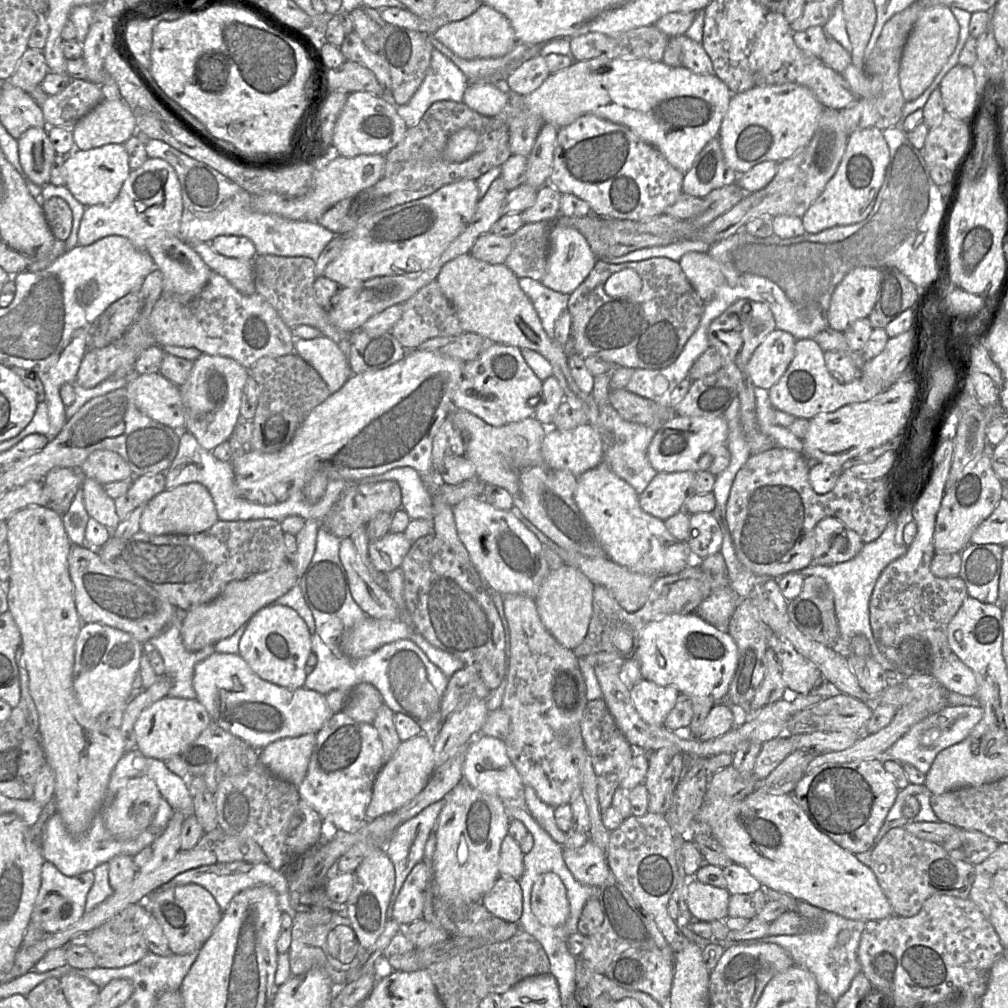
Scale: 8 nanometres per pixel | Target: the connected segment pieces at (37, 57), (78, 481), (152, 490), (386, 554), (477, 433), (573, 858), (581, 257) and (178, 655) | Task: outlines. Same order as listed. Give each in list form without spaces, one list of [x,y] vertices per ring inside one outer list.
[[[28,48],[21,56],[14,74],[5,83],[30,93],[42,83],[48,72],[42,50]]]
[[[53,468],[42,480],[52,509],[64,514],[70,507],[73,498],[82,487],[84,476],[78,469]]]
[[[164,473],[135,477],[125,494],[115,499],[116,513],[120,521],[125,520],[138,506],[146,505],[165,490]]]
[[[388,532],[380,539],[369,540],[368,554],[373,566],[388,573],[399,568],[411,547],[404,533]]]
[[[454,408],[450,418],[467,438],[464,456],[475,466],[479,480],[505,489],[512,497],[514,509],[559,547],[589,558],[606,557],[575,503],[577,476],[568,470],[550,467],[542,457],[541,445],[549,428],[544,428],[534,417],[495,427],[466,410]]]
[[[591,839],[577,849],[563,849],[564,861],[574,878],[584,885],[600,887],[611,870],[604,853]]]
[[[557,221],[552,223],[549,240],[546,272],[540,283],[553,291],[570,295],[587,278],[598,258],[579,231],[573,227],[558,224]]]
[[[176,608],[174,620],[162,633],[149,642],[163,658],[164,674],[173,680],[167,696],[196,699],[197,694],[193,688],[195,665],[212,655],[215,652],[215,645],[205,646],[197,652],[191,652],[185,648],[181,637],[181,628],[186,615],[186,610]]]

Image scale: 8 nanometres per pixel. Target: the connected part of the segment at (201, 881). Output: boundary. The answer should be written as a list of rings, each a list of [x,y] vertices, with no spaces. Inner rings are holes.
[[[245,861],[222,862],[184,871],[162,885],[158,890],[195,883],[208,890],[217,901],[222,912],[225,912],[232,898],[238,893],[248,888],[267,885],[272,887],[277,893],[282,911],[287,912],[293,917],[296,911],[288,905],[288,875],[290,872],[283,868],[281,870],[275,870],[267,863],[254,864]]]

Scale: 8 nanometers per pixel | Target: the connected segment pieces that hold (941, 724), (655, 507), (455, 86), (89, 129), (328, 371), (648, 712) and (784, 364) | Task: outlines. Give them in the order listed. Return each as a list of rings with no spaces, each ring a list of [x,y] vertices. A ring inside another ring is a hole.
[[[946,706],[939,712],[913,725],[876,759],[879,759],[881,762],[895,760],[901,764],[907,763],[926,775],[936,756],[942,750],[966,739],[982,717],[983,709],[980,706]]]
[[[691,471],[657,472],[638,496],[641,509],[662,521],[682,511],[686,500],[694,495],[695,476]]]
[[[434,48],[431,52],[430,66],[417,91],[406,104],[393,104],[407,128],[412,128],[419,123],[433,103],[443,100],[463,102],[469,82],[448,57]]]
[[[102,99],[71,128],[77,150],[124,144],[136,131],[134,112],[123,99]]]
[[[322,334],[310,340],[295,339],[294,352],[318,372],[330,394],[337,392],[352,375],[345,354]]]
[[[641,679],[630,688],[636,711],[645,723],[653,726],[663,726],[679,694],[675,687],[659,686],[646,679]]]
[[[775,329],[755,349],[747,372],[755,387],[769,390],[787,370],[795,355],[795,337]]]

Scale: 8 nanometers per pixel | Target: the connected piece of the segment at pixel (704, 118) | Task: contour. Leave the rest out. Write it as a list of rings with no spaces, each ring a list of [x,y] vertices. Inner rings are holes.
[[[596,58],[585,61],[573,61],[572,65],[568,68],[556,73],[551,73],[536,90],[520,98],[520,108],[517,109],[524,109],[528,112],[538,115],[542,118],[543,123],[552,124],[557,129],[571,124],[577,118],[586,114],[593,114],[601,119],[624,125],[630,128],[642,140],[655,147],[674,168],[684,174],[691,168],[696,156],[702,150],[705,144],[712,138],[716,136],[718,137],[720,125],[727,112],[732,95],[733,94],[728,89],[727,85],[722,82],[715,74],[700,75],[683,66],[668,66],[662,61],[650,62],[647,60],[639,60],[635,58]]]

